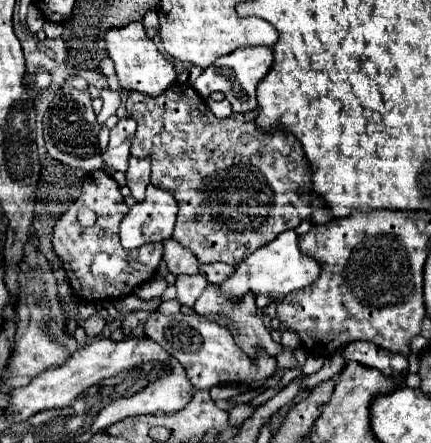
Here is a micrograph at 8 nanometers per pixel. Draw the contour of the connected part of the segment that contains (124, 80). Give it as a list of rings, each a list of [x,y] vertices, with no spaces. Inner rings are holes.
[[[133,22],[125,28],[115,28],[105,36],[107,44],[107,54],[115,62],[117,78],[121,82],[121,88],[125,90],[135,90],[147,96],[161,96],[167,88],[171,88],[177,82],[177,72],[173,64],[157,50],[155,42],[147,38],[145,28],[141,22]]]

